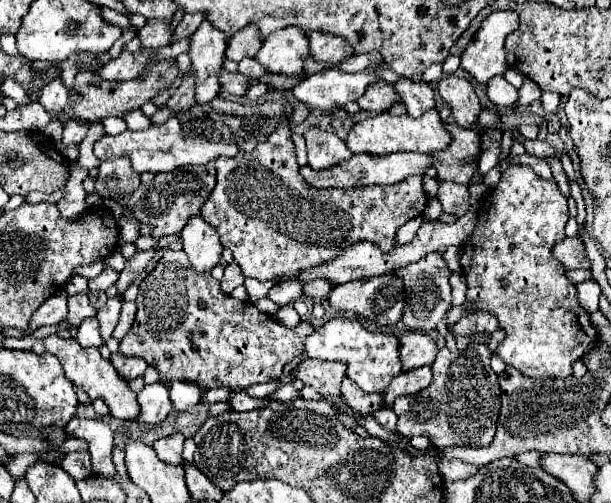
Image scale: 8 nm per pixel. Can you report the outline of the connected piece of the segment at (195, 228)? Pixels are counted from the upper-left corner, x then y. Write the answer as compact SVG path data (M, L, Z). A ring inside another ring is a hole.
M201 215L187 221L181 231L181 239L183 251L187 253L195 271L211 271L219 263L223 245L217 231L205 219L201 219Z

